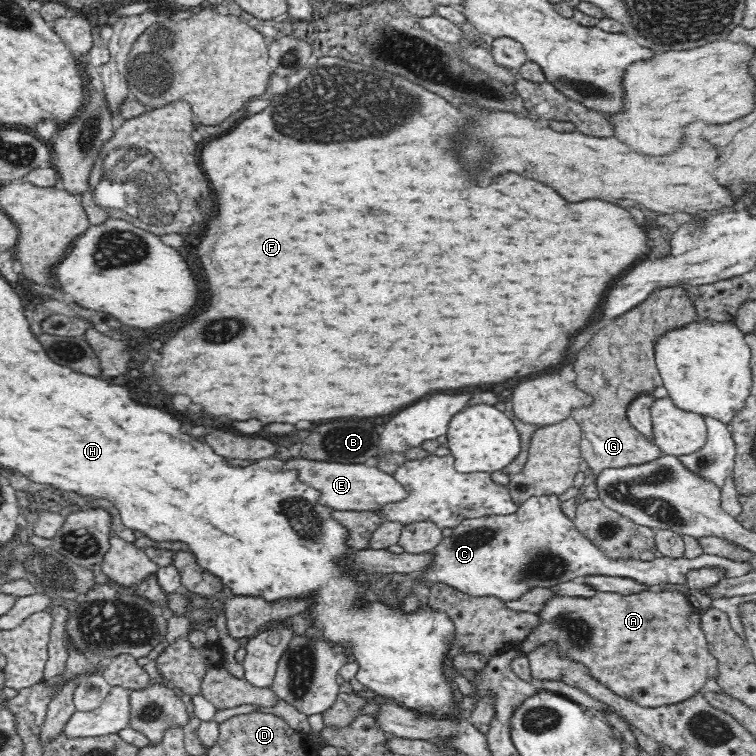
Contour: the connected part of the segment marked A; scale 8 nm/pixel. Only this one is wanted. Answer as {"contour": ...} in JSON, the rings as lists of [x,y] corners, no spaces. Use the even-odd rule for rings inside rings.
{"contour":[[[652,588],[622,595],[597,592],[592,598],[552,598],[539,614],[542,624],[521,642],[519,650],[525,655],[546,642],[560,642],[565,654],[585,664],[590,675],[606,685],[614,694],[630,699],[643,707],[656,708],[673,705],[704,691],[706,681],[716,681],[722,674],[718,659],[709,650],[702,631],[702,610],[688,602],[688,596],[677,588]]]}

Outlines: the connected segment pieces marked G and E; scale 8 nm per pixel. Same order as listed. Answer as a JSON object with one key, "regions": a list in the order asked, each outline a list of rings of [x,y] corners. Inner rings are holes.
{"regions":[[[[678,285],[658,290],[658,294],[652,294],[642,306],[636,306],[598,330],[582,352],[576,354],[576,386],[594,400],[589,407],[572,412],[571,417],[582,429],[581,455],[595,475],[610,468],[650,462],[662,455],[653,442],[648,442],[631,425],[627,410],[638,397],[651,395],[655,388],[663,386],[655,361],[657,342],[666,333],[694,322],[695,318],[696,311],[686,295],[686,287]]],[[[297,449],[296,453],[296,457],[286,460],[285,466],[300,470],[300,479],[321,491],[321,497],[317,501],[323,508],[330,507],[336,511],[380,512],[386,505],[403,501],[409,495],[393,475],[380,470],[372,463],[318,462],[302,459]]]]}

